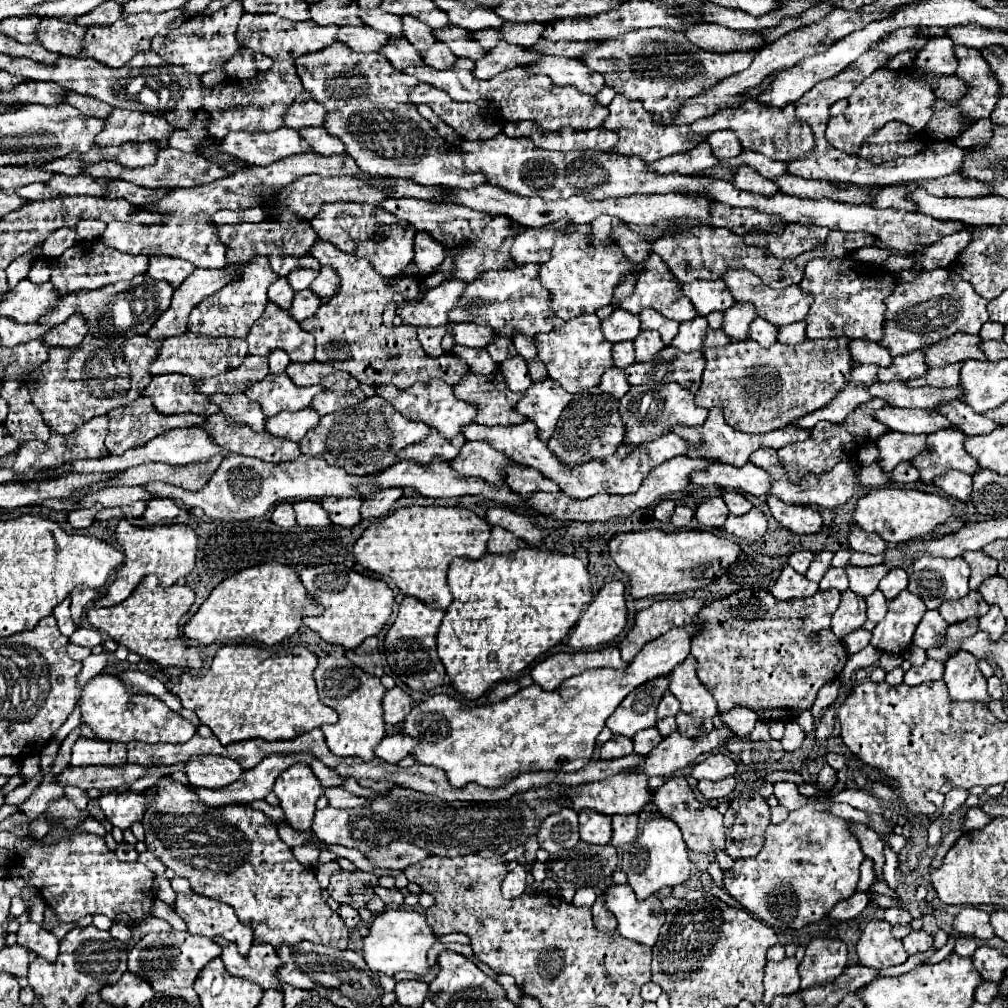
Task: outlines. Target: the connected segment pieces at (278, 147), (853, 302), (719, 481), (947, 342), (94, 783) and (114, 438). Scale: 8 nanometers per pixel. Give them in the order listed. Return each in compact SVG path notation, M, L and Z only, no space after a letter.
M280 127L272 133L234 131L234 135L226 135L226 139L222 139L222 149L228 155L240 157L248 165L270 165L294 153L306 153L310 151L310 145L296 129Z
M852 257L842 259L814 259L804 271L800 287L814 295L814 303L806 315L806 335L808 339L824 337L862 337L862 339L882 339L886 321L884 299L894 291L894 275L890 271L874 271L874 267L862 265Z
M714 463L708 467L708 471L694 471L692 483L702 487L720 485L724 489L736 489L762 499L768 499L772 489L770 475L766 475L764 469L754 467L754 463L746 463L744 467Z
M956 333L950 339L944 339L942 343L934 343L932 347L924 349L926 363L930 367L942 367L956 361L968 361L968 359L986 359L984 351L980 349L982 337L980 335L966 335Z
M124 763L118 767L106 767L106 765L96 765L96 767L66 767L56 781L60 785L76 785L84 791L88 789L120 789L122 785L132 785L138 779L146 777L150 769L158 767L142 767L142 765L132 765Z
M140 395L136 401L118 407L114 411L108 413L108 437L106 437L106 447L112 455L122 455L122 451L128 451L132 447L140 447L144 443L148 443L150 439L176 429L176 427L202 427L202 423L206 421L204 415L194 415L194 413L182 413L182 415L162 415L156 411L154 403L150 397Z

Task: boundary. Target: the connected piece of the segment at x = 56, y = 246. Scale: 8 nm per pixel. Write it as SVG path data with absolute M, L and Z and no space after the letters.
M60 229L60 231L54 231L42 245L42 251L44 251L44 257L52 259L56 255L62 255L68 247L72 247L74 243L78 241L78 235L74 229Z

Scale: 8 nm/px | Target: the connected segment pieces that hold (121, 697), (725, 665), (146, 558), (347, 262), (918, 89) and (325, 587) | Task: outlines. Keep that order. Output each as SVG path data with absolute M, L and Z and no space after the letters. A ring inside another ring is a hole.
M100 673L92 677L80 699L82 721L104 741L144 741L144 743L186 743L196 733L194 725L166 707L154 695L134 695L120 675Z
M742 589L702 607L692 621L698 633L690 639L690 655L696 659L698 679L718 703L718 715L742 705L752 709L760 719L788 723L798 717L796 713L810 709L820 687L836 681L844 669L844 663L848 661L846 651L842 651L842 641L830 627L830 617L838 609L838 603L840 593L834 589L818 591L814 597L792 601L778 601L772 593L762 589ZM812 633L820 635L818 643L808 641Z
M120 519L116 529L116 541L124 549L124 567L120 567L114 583L108 587L104 599L96 601L96 607L110 607L122 603L134 587L148 575L156 573L158 581L164 587L174 585L178 579L184 579L192 573L198 553L198 535L188 525L156 525L156 527L136 527L126 519Z
M322 239L314 243L310 255L314 255L320 265L334 267L342 279L338 295L322 303L314 317L300 323L300 327L310 331L316 339L316 361L330 363L336 369L348 371L360 383L374 387L392 383L400 389L408 389L416 383L430 383L432 379L442 379L448 385L454 385L458 383L458 379L462 379L462 375L466 375L466 371L470 371L466 363L452 353L440 357L430 357L428 353L424 353L418 343L416 327L406 323L392 327L384 325L382 313L390 303L396 301L396 297L402 297L406 301L418 301L424 297L426 289L420 287L420 277L404 275L384 279L370 267L366 259L356 259L354 255L342 253L338 251L338 247Z
M880 68L874 75L870 75L870 79L866 79L866 83L858 85L858 91L854 91L854 95L848 97L848 109L842 115L832 117L828 121L826 141L844 153L856 155L864 139L872 135L874 131L878 131L880 127L884 127L884 123L888 121L896 119L896 121L908 123L916 131L922 131L926 123L930 121L934 99L936 95L934 95L930 79L922 79L922 77L914 79L906 71Z
M304 569L300 573L300 579L308 595L324 607L324 613L320 617L304 617L304 625L320 633L320 637L328 643L342 645L344 649L354 649L366 637L378 635L392 615L394 593L382 579L372 579L356 571L318 573L316 569Z

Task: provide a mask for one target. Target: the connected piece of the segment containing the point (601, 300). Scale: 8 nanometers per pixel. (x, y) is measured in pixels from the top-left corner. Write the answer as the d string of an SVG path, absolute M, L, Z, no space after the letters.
M568 235L558 239L552 247L552 257L548 263L540 265L540 281L552 293L554 313L568 321L582 313L596 313L596 309L610 305L612 289L622 275L630 271L630 263L622 259L622 251L614 243L592 243L590 237Z

